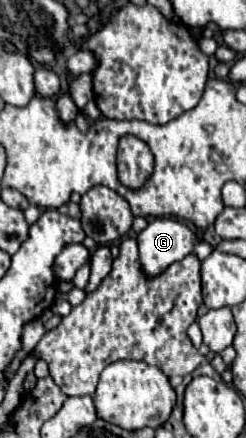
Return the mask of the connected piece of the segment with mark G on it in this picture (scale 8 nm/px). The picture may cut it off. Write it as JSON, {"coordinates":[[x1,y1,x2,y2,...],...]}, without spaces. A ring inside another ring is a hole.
{"coordinates":[[154,219,138,235,140,267,146,279,164,273,194,249,194,231,178,219]]}

